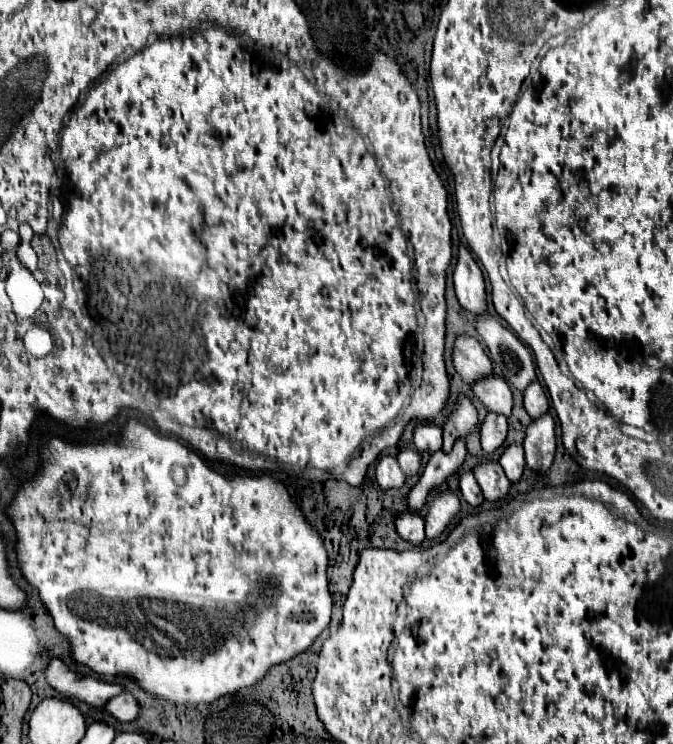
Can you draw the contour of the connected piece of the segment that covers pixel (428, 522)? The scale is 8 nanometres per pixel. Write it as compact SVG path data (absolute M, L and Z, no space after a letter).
M443 492L433 500L429 512L425 516L425 534L429 540L441 536L441 532L449 526L449 522L459 514L461 500L453 492Z

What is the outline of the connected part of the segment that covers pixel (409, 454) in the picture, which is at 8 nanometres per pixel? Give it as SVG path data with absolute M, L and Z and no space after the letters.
M403 450L403 452L399 452L399 454L397 454L397 460L399 460L401 470L403 470L407 476L417 474L419 468L421 468L421 456L419 456L419 452L415 452L415 450Z

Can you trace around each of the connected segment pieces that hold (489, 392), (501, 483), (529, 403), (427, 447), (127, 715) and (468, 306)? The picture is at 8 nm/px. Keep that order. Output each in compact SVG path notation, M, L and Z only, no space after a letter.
M489 376L485 380L475 382L473 392L489 412L505 414L507 418L511 416L511 406L513 406L511 388L501 376Z
M499 462L481 464L481 466L477 466L473 470L473 474L475 474L475 480L479 482L479 486L481 486L483 494L485 494L485 500L499 502L509 494L511 482L507 480L507 476L505 476Z
M537 380L531 382L529 388L525 390L525 394L523 394L523 404L525 404L527 414L529 414L533 420L539 418L541 414L549 412L547 396L545 396L545 392L543 392L543 386L541 386Z
M423 424L423 426L415 428L413 444L419 452L431 452L433 454L433 452L441 450L443 430L439 426L433 426L433 424Z
M123 692L105 704L105 712L109 712L119 722L133 722L137 718L137 710L139 702L131 692Z
M465 246L459 248L453 282L455 282L457 300L467 312L475 316L481 316L487 312L487 292L485 292L483 272Z

